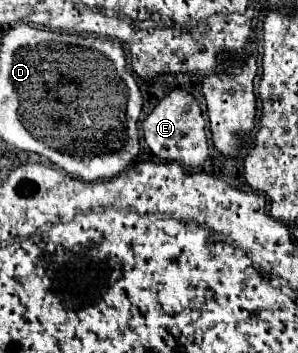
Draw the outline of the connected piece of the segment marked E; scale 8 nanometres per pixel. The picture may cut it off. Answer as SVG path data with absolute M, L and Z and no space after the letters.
M183 89L169 91L159 105L143 119L143 137L149 149L161 157L163 161L177 161L187 169L199 167L207 159L207 135L205 134L205 121L201 117L199 103L195 97Z

